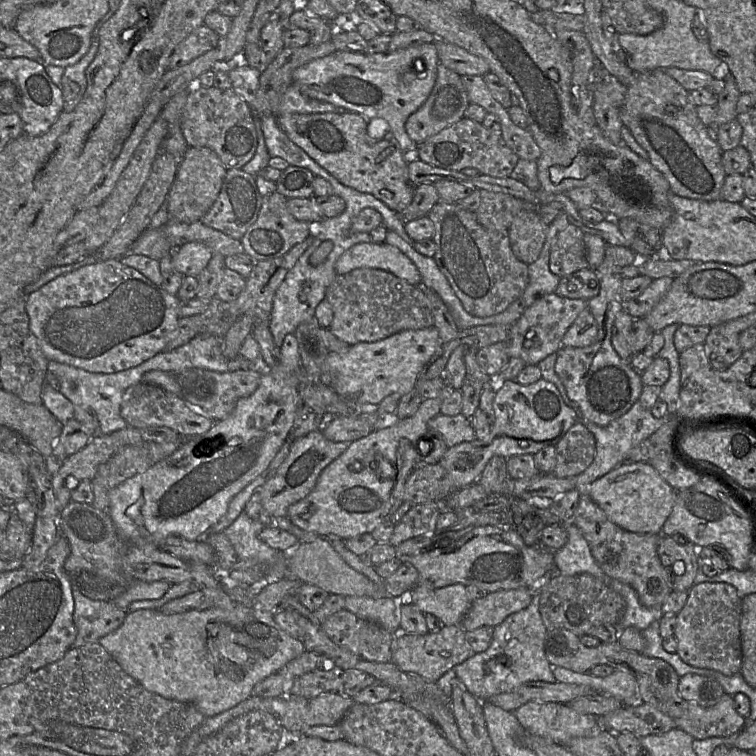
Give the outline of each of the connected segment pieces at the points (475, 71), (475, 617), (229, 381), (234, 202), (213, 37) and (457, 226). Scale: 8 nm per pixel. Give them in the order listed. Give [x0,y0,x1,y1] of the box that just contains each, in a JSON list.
[[436,40,490,76],[461,587,534,631],[175,366,264,421],[200,169,263,240],[169,25,220,69],[427,201,529,317]]

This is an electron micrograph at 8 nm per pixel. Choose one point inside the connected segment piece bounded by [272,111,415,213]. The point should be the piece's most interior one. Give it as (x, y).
(339, 142)

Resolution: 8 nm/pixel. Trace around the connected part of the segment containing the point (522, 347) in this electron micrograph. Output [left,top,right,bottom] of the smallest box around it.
[507,293,588,365]

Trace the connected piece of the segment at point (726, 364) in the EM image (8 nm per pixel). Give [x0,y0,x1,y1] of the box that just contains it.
[703,322,744,370]

